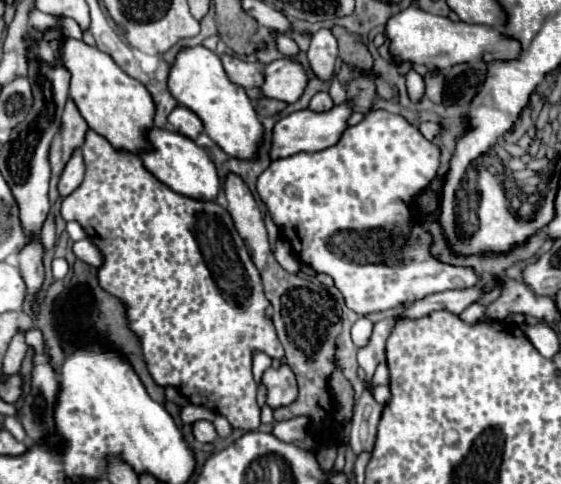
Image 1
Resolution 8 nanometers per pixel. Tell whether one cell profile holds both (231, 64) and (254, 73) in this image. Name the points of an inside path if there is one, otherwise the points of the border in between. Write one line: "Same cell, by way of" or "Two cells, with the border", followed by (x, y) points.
Same cell, by way of (236, 72)

